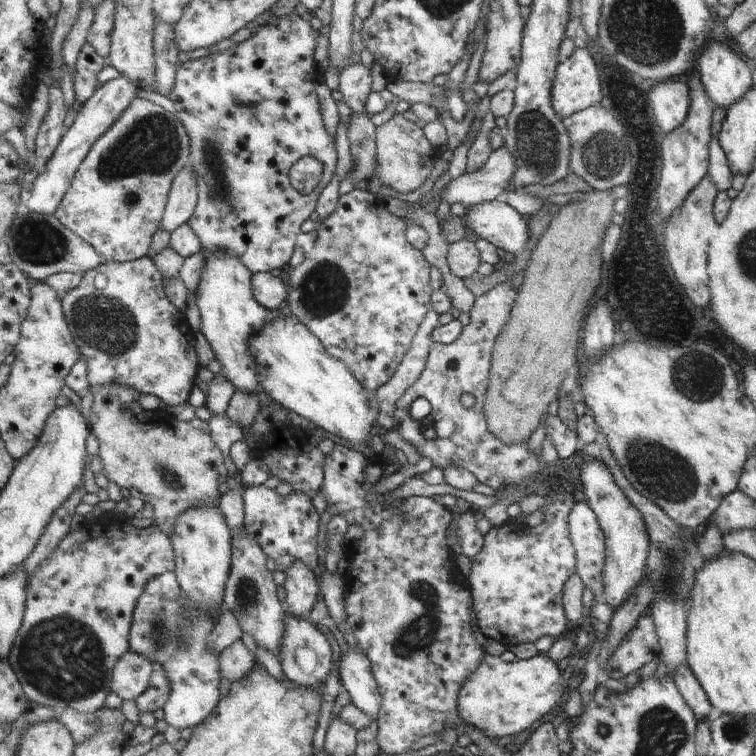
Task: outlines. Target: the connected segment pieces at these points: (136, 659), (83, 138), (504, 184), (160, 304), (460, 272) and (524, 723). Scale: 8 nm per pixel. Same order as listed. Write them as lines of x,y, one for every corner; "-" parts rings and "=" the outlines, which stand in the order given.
130,650
117,661
112,690
123,700
136,700
151,686
155,670
152,660
=
122,75
117,80
100,85
95,94
80,108
72,126
61,139
55,154
46,164
45,171
34,175
34,181
29,184
30,198
26,202
27,210
40,215
54,215
60,207
61,201
68,193
77,171
93,145
124,115
131,103
137,98
139,85
=
503,146
493,151
481,170
465,173
449,182
441,202
449,206
458,202
470,209
482,202
494,201
503,190
508,190
517,171
516,156
=
151,256
123,262
108,262
106,266
87,271
81,284
62,296
64,313
86,361
90,385
122,384
157,396
166,406
181,406
189,402
195,380
200,376
196,332
191,330
187,316
167,300
163,288
164,274
=
463,239
450,243
448,263
455,276
465,280
473,276
481,266
482,256
474,242
=
485,653
484,662
461,687
457,706
461,718
499,742
510,739
511,734
529,730
541,716
545,716
555,698
563,694
561,672
552,660
538,654
532,659
518,659
508,663
500,657

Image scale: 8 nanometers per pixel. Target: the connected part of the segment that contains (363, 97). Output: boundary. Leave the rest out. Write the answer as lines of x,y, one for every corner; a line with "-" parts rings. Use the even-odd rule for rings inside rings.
351,63
340,72
337,95
342,97
353,113
367,113
366,102
371,94
371,67

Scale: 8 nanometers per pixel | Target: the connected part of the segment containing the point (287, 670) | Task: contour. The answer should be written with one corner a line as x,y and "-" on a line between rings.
287,612
285,628
287,636
284,638
283,651
279,654
279,661
283,674
302,687
324,688
327,676
333,670
333,648
328,637
325,638
325,629
311,620
300,619
298,616

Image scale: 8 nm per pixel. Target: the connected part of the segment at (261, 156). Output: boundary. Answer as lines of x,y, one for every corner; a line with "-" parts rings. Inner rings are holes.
293,13
289,17
270,18
264,25
258,25
251,30
251,36
236,46
219,51
200,59
193,59
182,63
179,67
176,83
170,99
174,102
175,108
178,110
177,116
185,125
189,133
192,151
191,165
194,166
198,178
199,200
195,214
189,220
189,224
194,228
195,234
200,236
204,250
207,252
219,251
220,253
232,252
236,254
241,262
251,269
252,274
260,274
272,272
278,268
287,267
292,261
295,250
295,240
301,234
301,226
303,222
307,222
313,214
313,210
317,208
317,200
321,196
321,192
327,188
327,184
335,178
335,168
337,168
337,150
335,150
335,139
329,134
328,128
324,123
324,116
321,114
320,99
317,94
317,64
315,64
315,48
317,48
317,36
319,31
315,30
309,24
308,18
-
303,156
313,156
323,164
323,175
316,188
309,194
300,194
289,182
289,170
291,166
301,160

